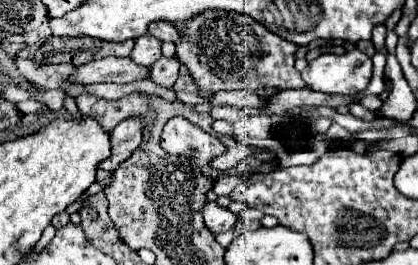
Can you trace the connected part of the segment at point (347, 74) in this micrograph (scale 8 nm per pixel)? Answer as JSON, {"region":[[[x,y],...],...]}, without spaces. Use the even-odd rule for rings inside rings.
{"region":[[[349,49],[341,55],[337,53],[323,53],[317,59],[309,61],[309,65],[301,71],[301,79],[305,81],[307,89],[323,91],[323,93],[361,93],[365,91],[371,79],[371,59],[361,53],[359,49]]]}

